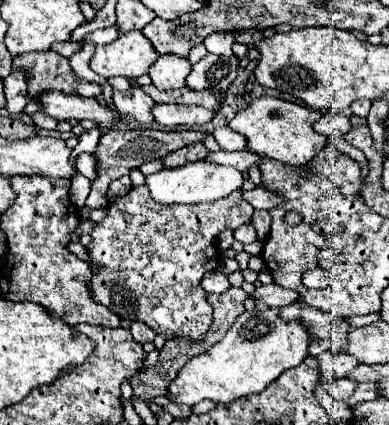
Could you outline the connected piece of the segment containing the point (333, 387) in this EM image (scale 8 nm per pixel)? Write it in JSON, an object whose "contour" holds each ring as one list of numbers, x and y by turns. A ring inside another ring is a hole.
{"contour":[[343,377,343,379,333,379,329,383,323,383,323,387,333,395,333,399,345,401,345,399,351,397,351,393,355,391,357,383,351,381,351,379,347,379,347,377]]}

